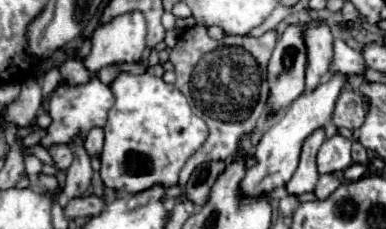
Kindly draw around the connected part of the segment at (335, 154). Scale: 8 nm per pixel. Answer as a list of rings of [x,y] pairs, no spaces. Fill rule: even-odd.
[[[334,135],[330,139],[326,139],[318,151],[316,157],[316,165],[318,165],[318,173],[340,173],[344,169],[348,169],[352,165],[352,157],[350,157],[350,141]]]

